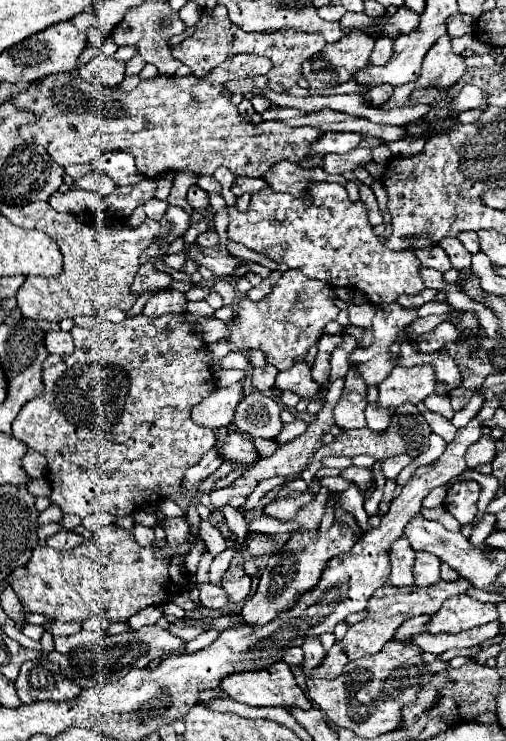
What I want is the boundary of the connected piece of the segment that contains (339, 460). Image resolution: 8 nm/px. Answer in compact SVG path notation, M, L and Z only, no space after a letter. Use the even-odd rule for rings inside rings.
M323 457L321 459L323 467L337 467L337 469L345 469L351 465L351 457Z

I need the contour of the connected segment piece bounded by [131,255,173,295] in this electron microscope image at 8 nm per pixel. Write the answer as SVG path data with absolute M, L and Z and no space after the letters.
M163 255L157 257L157 259L151 259L147 263L141 263L139 265L139 271L137 271L137 277L131 285L131 291L141 295L143 291L159 291L159 289L165 289L171 285L173 277L171 273L165 273L165 271L157 271L155 265L163 261Z

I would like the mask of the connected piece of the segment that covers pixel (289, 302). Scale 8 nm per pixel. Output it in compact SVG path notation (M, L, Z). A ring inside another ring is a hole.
M287 269L267 297L261 301L243 297L239 301L235 317L227 323L227 329L231 331L227 341L237 351L243 351L243 345L261 349L267 357L267 363L275 365L277 369L289 369L297 361L305 359L309 347L323 335L323 327L337 317L339 307L335 301L337 295L327 283L309 279L299 273L299 269Z

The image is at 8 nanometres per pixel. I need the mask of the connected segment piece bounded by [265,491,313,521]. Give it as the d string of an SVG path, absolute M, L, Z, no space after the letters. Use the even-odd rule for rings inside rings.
M309 491L305 493L293 493L287 499L279 499L279 501L271 501L265 507L265 513L279 519L279 521L289 521L295 517L295 513L299 511L299 507L307 505L309 501L313 501L313 495Z

